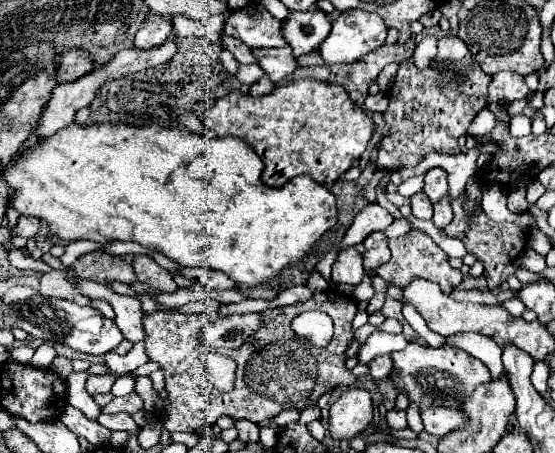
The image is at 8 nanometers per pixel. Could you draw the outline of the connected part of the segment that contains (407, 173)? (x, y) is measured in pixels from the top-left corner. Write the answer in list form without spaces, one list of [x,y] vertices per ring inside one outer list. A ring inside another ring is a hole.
[[[484,135],[484,137],[476,137],[478,141],[478,147],[474,149],[468,149],[468,153],[458,153],[458,155],[438,155],[438,153],[430,153],[422,159],[422,163],[418,163],[416,167],[412,169],[398,169],[390,175],[390,181],[400,185],[402,181],[410,179],[410,177],[416,177],[416,175],[424,175],[428,169],[432,167],[442,167],[448,171],[448,192],[450,201],[454,200],[454,197],[458,197],[468,181],[470,175],[474,175],[476,171],[476,159],[478,155],[482,153],[482,147],[488,145],[492,141],[490,135]]]

